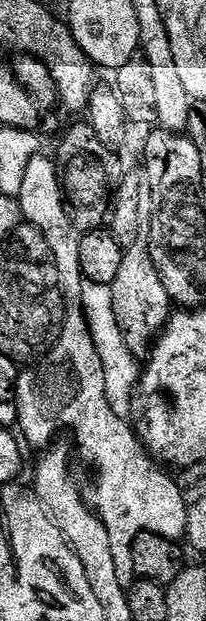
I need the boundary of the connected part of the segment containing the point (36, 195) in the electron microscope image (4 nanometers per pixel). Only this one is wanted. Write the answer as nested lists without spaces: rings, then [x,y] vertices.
[[[38,154],[31,158],[31,162],[27,162],[27,174],[23,174],[23,190],[21,191],[20,197],[21,201],[21,219],[24,223],[31,225],[39,234],[43,234],[43,238],[47,242],[47,246],[51,250],[53,255],[53,261],[57,267],[57,273],[59,274],[59,282],[61,283],[61,294],[65,298],[65,320],[61,323],[61,337],[57,339],[56,344],[41,357],[40,360],[36,361],[32,366],[26,367],[24,371],[18,375],[17,378],[17,423],[16,427],[21,428],[20,435],[23,437],[25,435],[24,443],[30,444],[33,448],[41,448],[40,450],[45,450],[50,447],[58,439],[57,436],[61,432],[61,428],[70,428],[73,431],[73,436],[77,439],[77,448],[81,451],[81,456],[83,459],[89,463],[89,468],[93,471],[93,500],[91,496],[91,504],[97,513],[97,517],[103,522],[103,526],[107,526],[107,534],[111,537],[111,555],[113,561],[115,562],[115,574],[119,578],[119,586],[123,586],[126,590],[133,587],[135,583],[135,577],[133,574],[133,563],[131,562],[131,546],[135,542],[135,538],[139,538],[139,534],[144,532],[154,532],[159,534],[163,538],[168,540],[180,541],[185,535],[185,527],[187,526],[188,510],[190,505],[185,502],[185,496],[181,493],[181,488],[168,476],[170,473],[166,471],[164,467],[159,466],[158,461],[154,460],[152,456],[149,455],[144,444],[141,443],[138,433],[133,432],[129,429],[129,420],[122,418],[119,414],[115,414],[115,410],[111,410],[111,402],[107,402],[107,390],[105,389],[105,378],[103,376],[103,364],[99,362],[99,352],[95,350],[95,342],[91,338],[91,330],[89,329],[89,323],[85,320],[85,312],[81,309],[81,286],[83,283],[83,277],[81,274],[81,267],[79,266],[79,242],[81,241],[81,236],[79,231],[77,232],[78,225],[69,216],[69,212],[65,208],[65,198],[61,194],[61,183],[57,177],[57,166],[52,159],[49,160],[44,154]]]

